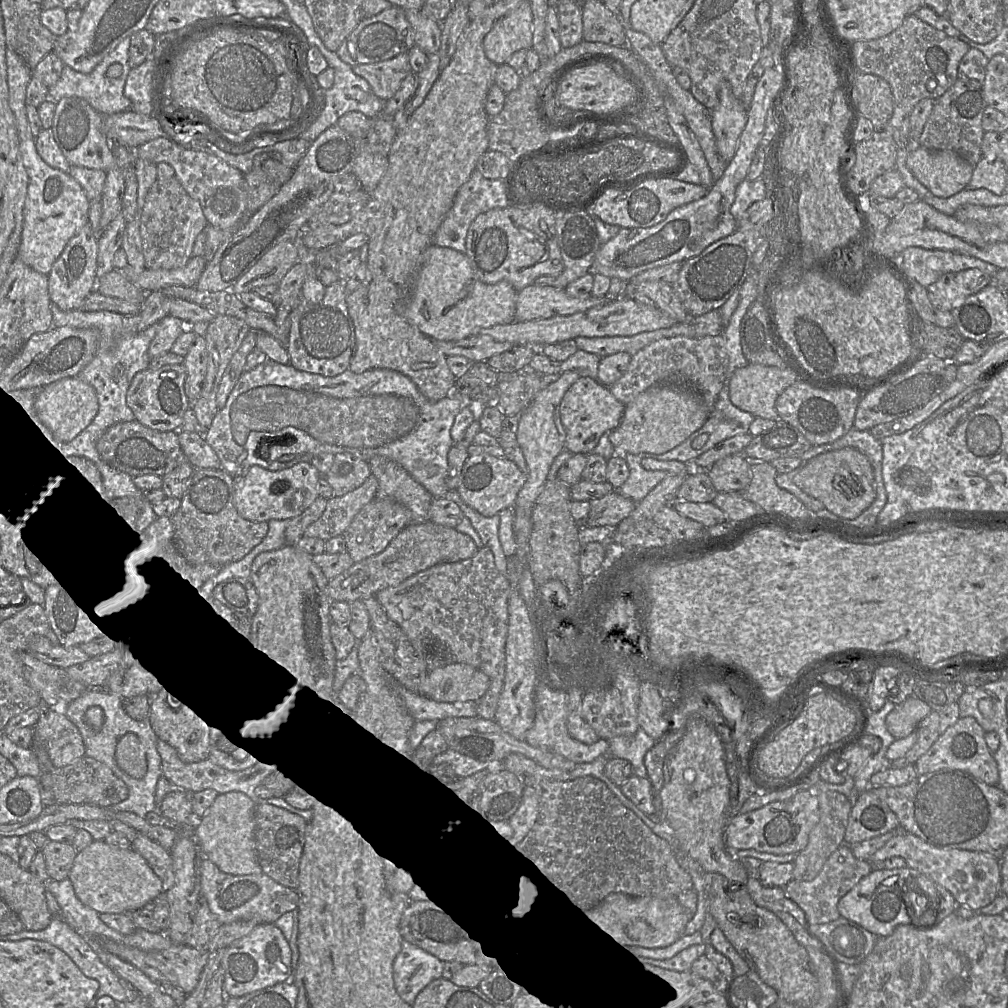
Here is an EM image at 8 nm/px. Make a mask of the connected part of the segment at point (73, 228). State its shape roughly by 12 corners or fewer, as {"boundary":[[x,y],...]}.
{"boundary":[[6,50],[9,107],[29,177],[17,259],[48,275],[90,201],[37,153],[32,70]]}

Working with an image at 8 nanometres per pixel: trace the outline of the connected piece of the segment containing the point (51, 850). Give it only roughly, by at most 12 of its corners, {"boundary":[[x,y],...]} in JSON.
{"boundary":[[49,840],[41,850],[50,880],[68,878],[74,846]]}

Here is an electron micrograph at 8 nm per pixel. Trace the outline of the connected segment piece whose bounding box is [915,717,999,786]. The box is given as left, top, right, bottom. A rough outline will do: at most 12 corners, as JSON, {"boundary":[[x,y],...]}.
{"boundary":[[964,717],[915,763],[917,774],[957,769],[998,786],[985,731]]}

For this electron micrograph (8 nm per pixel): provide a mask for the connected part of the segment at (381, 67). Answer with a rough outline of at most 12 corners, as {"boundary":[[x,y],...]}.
{"boundary":[[407,53],[352,68],[373,93],[391,99],[412,73]]}

